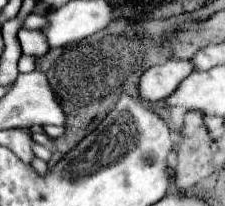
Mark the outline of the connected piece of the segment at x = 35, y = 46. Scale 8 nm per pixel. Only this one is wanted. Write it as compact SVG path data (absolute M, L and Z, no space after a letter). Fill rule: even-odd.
M21 28L17 36L23 42L23 54L33 54L33 56L39 58L39 56L43 56L49 50L47 38L45 38L45 34L41 30Z

